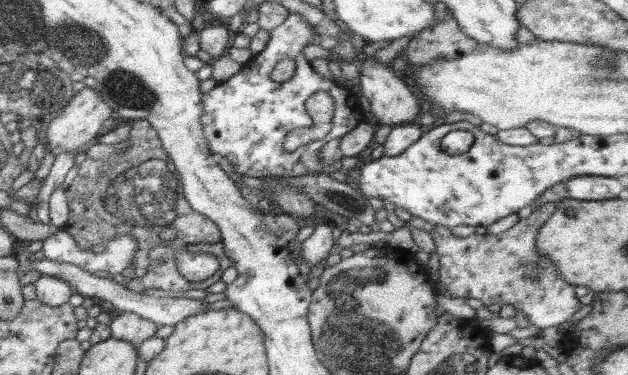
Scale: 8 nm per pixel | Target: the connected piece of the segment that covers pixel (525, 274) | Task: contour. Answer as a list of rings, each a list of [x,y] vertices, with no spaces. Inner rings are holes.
[[[549,202],[533,209],[527,218],[519,218],[510,229],[500,234],[494,235],[486,232],[482,235],[474,233],[468,237],[458,237],[454,235],[450,228],[441,225],[430,224],[419,217],[411,216],[407,225],[403,226],[401,233],[409,233],[409,229],[421,228],[431,234],[438,249],[435,252],[439,255],[439,281],[446,289],[446,294],[453,297],[466,299],[468,302],[483,306],[493,305],[513,305],[517,311],[525,313],[529,322],[541,331],[549,327],[559,327],[559,324],[566,323],[571,316],[575,315],[582,304],[575,297],[575,286],[559,276],[559,270],[555,268],[553,260],[541,252],[537,252],[537,233],[543,227],[543,223],[555,213],[559,202]]]

